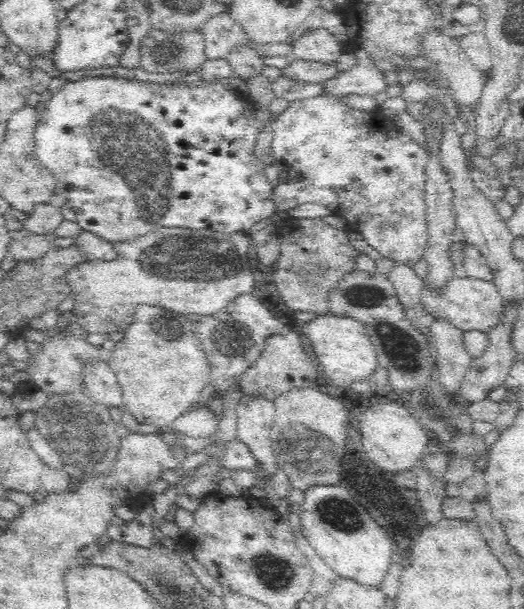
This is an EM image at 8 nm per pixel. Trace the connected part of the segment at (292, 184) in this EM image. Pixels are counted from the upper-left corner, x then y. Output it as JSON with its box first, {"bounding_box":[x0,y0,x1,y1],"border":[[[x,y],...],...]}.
{"bounding_box":[271,92,428,266],"border":[[[323,92],[311,98],[303,98],[303,100],[293,100],[289,102],[287,108],[278,116],[275,116],[271,125],[271,150],[273,156],[285,165],[289,165],[295,172],[300,174],[298,181],[295,179],[283,179],[279,185],[275,187],[274,193],[277,203],[276,212],[286,211],[295,208],[303,202],[320,202],[331,210],[331,214],[343,216],[355,230],[361,232],[363,240],[367,241],[379,251],[382,256],[394,260],[406,262],[409,266],[414,266],[417,261],[424,258],[424,254],[428,245],[428,222],[426,217],[426,192],[424,189],[426,172],[425,166],[428,160],[428,154],[423,144],[415,142],[411,137],[404,135],[391,123],[387,114],[383,114],[379,109],[363,112],[349,106],[346,99],[340,99],[331,93]]]}

